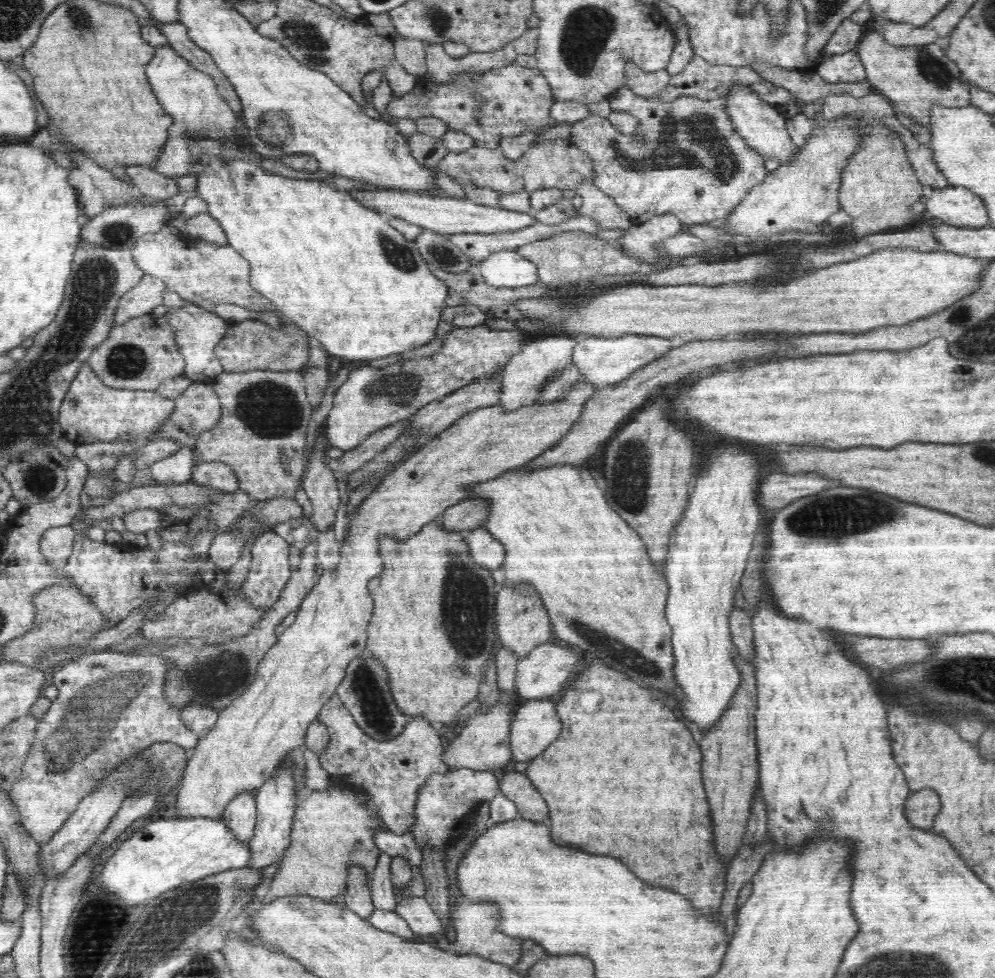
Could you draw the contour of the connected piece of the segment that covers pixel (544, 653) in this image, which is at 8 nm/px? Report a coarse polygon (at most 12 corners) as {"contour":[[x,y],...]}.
{"contour":[[536,646],[517,662],[523,701],[554,696],[570,678],[574,649]]}

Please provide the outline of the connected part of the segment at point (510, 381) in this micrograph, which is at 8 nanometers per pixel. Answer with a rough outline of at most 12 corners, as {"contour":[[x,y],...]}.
{"contour":[[548,336],[501,372],[504,411],[562,400],[581,373],[575,336]]}

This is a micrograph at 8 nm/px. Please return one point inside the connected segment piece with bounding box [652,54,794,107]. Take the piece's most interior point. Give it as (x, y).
(699, 79)

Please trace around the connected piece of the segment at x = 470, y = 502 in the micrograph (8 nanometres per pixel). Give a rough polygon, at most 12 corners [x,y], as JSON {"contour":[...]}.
{"contour":[[466,498],[443,513],[446,529],[485,526],[489,504]]}

